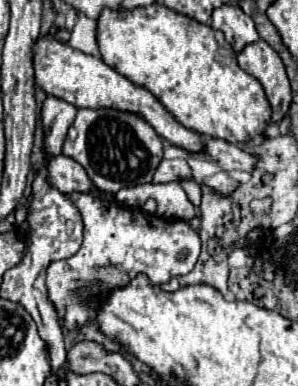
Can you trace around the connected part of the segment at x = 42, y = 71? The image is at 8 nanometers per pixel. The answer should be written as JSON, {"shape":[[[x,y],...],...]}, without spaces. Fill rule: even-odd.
{"shape":[[[54,36],[36,40],[36,44],[34,44],[34,76],[36,76],[36,84],[48,96],[66,100],[66,102],[74,104],[76,108],[92,108],[92,110],[112,108],[112,110],[120,110],[120,112],[138,114],[156,130],[156,134],[160,138],[168,140],[170,144],[174,144],[190,154],[198,154],[198,152],[206,150],[204,136],[178,124],[150,90],[132,84],[128,78],[120,76],[114,68],[104,64],[100,58],[78,52],[78,50],[70,48],[68,44],[54,40]]]}

